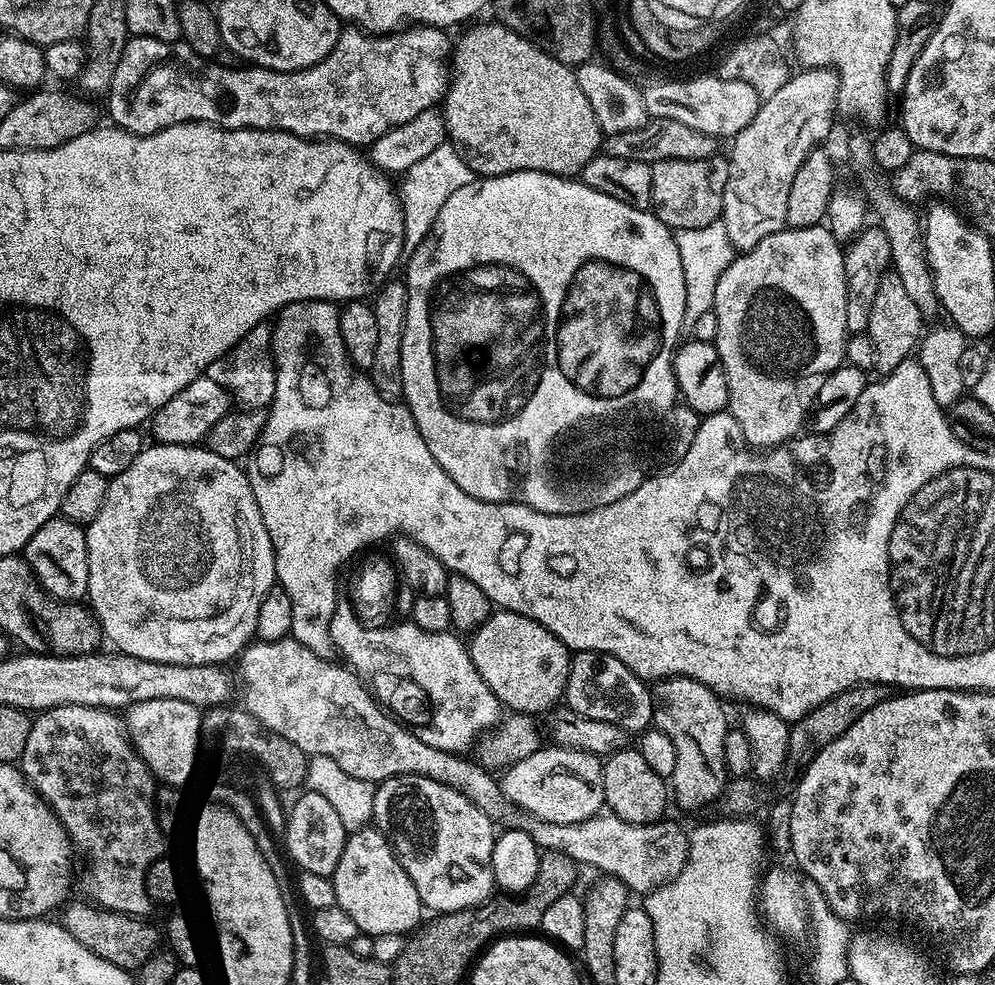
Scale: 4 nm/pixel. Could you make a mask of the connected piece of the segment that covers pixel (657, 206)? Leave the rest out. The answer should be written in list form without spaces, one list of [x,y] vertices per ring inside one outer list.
[[[723,155],[704,160],[663,160],[652,165],[651,211],[673,230],[694,230],[721,219],[723,191],[726,189],[728,162]]]

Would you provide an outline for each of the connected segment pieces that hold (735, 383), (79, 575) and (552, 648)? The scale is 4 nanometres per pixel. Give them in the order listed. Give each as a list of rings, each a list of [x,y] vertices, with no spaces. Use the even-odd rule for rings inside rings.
[[[825,225],[802,228],[787,227],[782,231],[767,235],[752,249],[741,251],[739,255],[732,259],[730,266],[726,266],[722,278],[718,278],[718,290],[714,294],[714,302],[716,303],[714,311],[718,318],[718,334],[714,343],[720,355],[720,364],[724,367],[724,373],[726,374],[726,386],[728,387],[727,411],[731,412],[732,417],[738,422],[738,426],[744,435],[745,445],[751,446],[753,449],[771,450],[781,444],[787,444],[790,440],[797,439],[802,432],[800,427],[806,424],[810,416],[810,396],[809,393],[807,396],[799,388],[800,380],[808,380],[811,376],[816,376],[815,378],[826,377],[835,368],[841,367],[845,363],[844,345],[847,344],[850,333],[846,326],[848,279],[846,278],[844,253],[845,249],[841,246],[841,243]]]
[[[57,514],[26,542],[24,561],[32,568],[36,583],[53,601],[76,602],[88,595],[88,534],[81,525]]]
[[[493,611],[491,618],[471,633],[468,652],[478,674],[505,709],[516,714],[537,714],[561,703],[572,665],[570,649],[532,617]]]

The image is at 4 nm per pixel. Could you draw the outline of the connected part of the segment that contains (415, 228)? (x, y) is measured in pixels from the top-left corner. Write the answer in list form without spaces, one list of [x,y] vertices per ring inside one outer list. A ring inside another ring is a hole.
[[[445,142],[426,154],[422,162],[414,162],[408,172],[403,173],[401,184],[398,184],[400,206],[404,209],[404,252],[412,251],[428,237],[428,231],[434,226],[434,218],[438,218],[438,210],[446,203],[446,198],[454,194],[474,179],[474,174],[451,143]]]

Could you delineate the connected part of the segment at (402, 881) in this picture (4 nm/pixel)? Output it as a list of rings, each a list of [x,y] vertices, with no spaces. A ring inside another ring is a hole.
[[[372,827],[355,829],[349,835],[344,854],[330,876],[332,888],[337,892],[338,907],[354,918],[363,933],[369,932],[368,936],[372,938],[384,934],[404,936],[419,922],[420,915],[425,915],[426,909],[410,874],[404,868],[403,859],[392,849],[391,842],[378,829]]]

